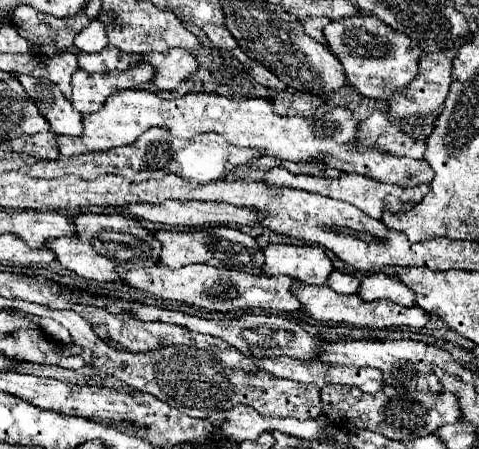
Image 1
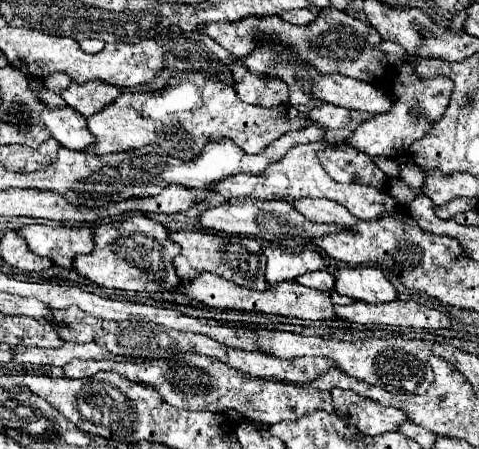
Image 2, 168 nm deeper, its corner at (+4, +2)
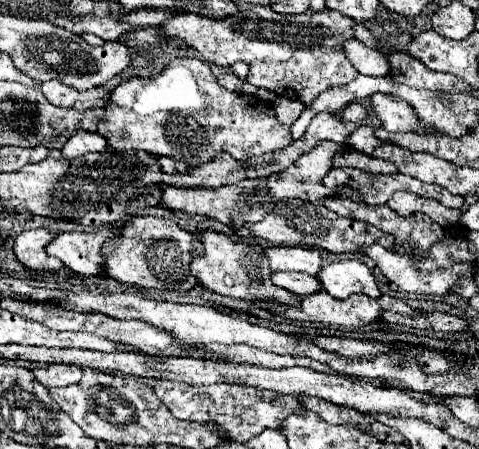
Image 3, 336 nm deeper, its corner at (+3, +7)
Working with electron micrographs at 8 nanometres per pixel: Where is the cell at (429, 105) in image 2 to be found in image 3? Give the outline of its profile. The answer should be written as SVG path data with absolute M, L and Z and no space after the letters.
M360 126L356 132L350 134L350 138L346 140L346 144L352 146L352 148L356 148L356 150L360 150L360 152L364 152L364 154L372 154L374 148L378 148L380 144L386 144L386 142L374 138L374 128Z

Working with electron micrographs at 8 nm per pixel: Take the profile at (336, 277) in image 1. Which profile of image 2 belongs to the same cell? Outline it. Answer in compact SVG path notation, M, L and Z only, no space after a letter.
M313 271L313 273L305 273L301 277L295 279L297 283L305 285L305 287L313 287L313 289L319 289L319 291L331 291L333 289L333 281L335 277L327 271Z

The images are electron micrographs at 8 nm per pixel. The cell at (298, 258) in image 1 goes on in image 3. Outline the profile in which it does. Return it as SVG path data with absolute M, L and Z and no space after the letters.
M272 246L266 248L266 258L270 260L270 270L298 270L306 274L318 274L320 254L318 250L306 250L300 246Z

